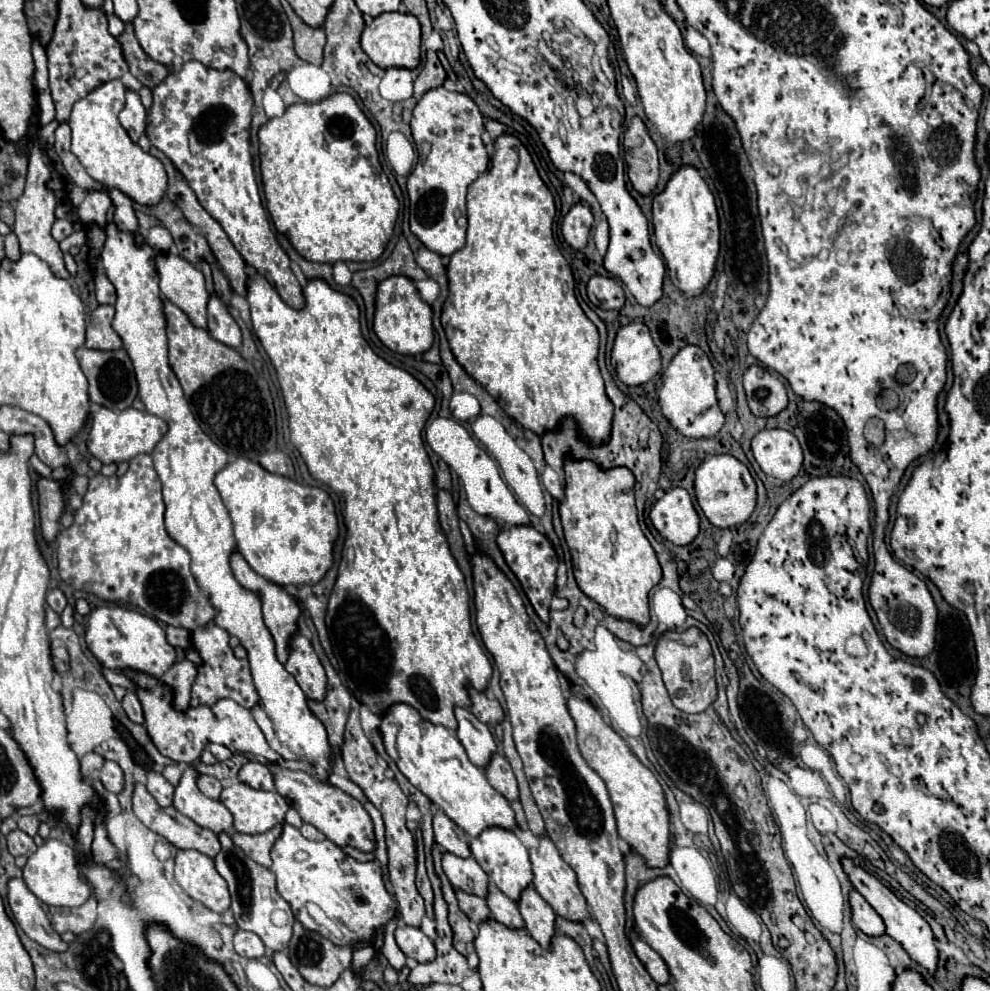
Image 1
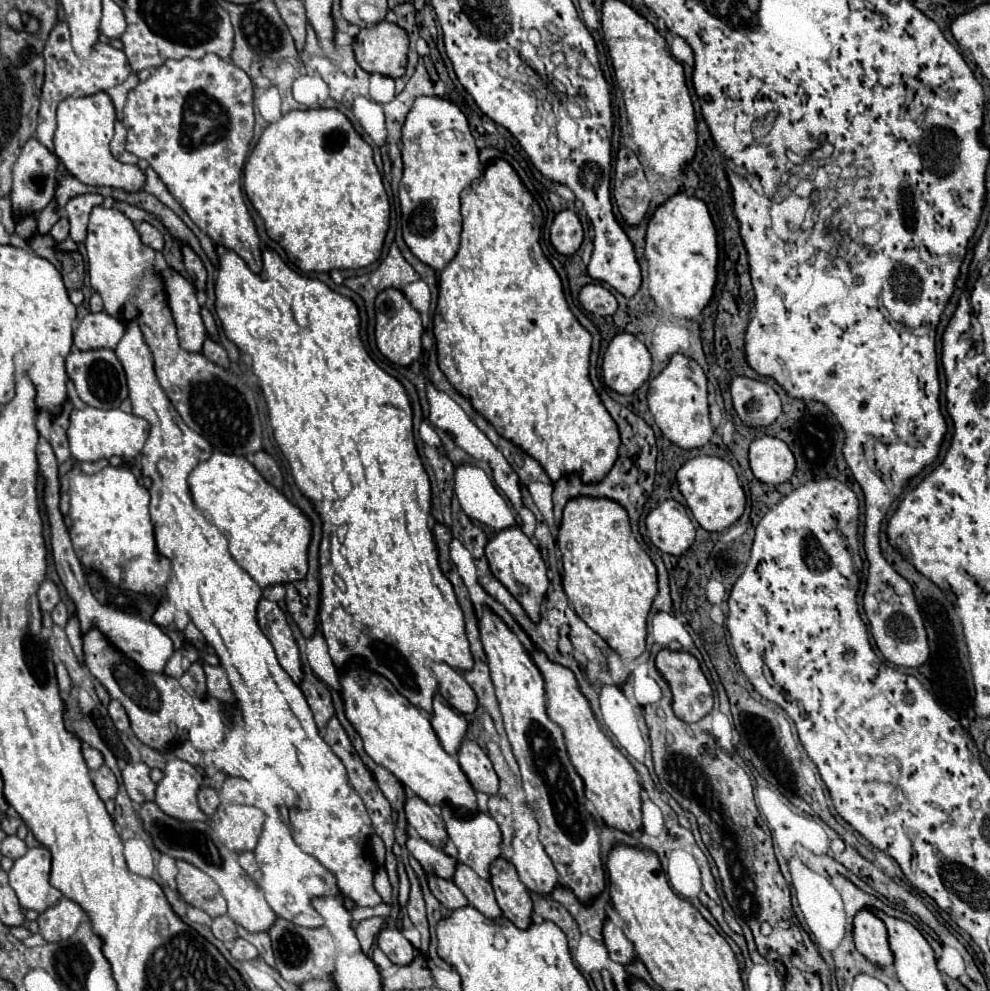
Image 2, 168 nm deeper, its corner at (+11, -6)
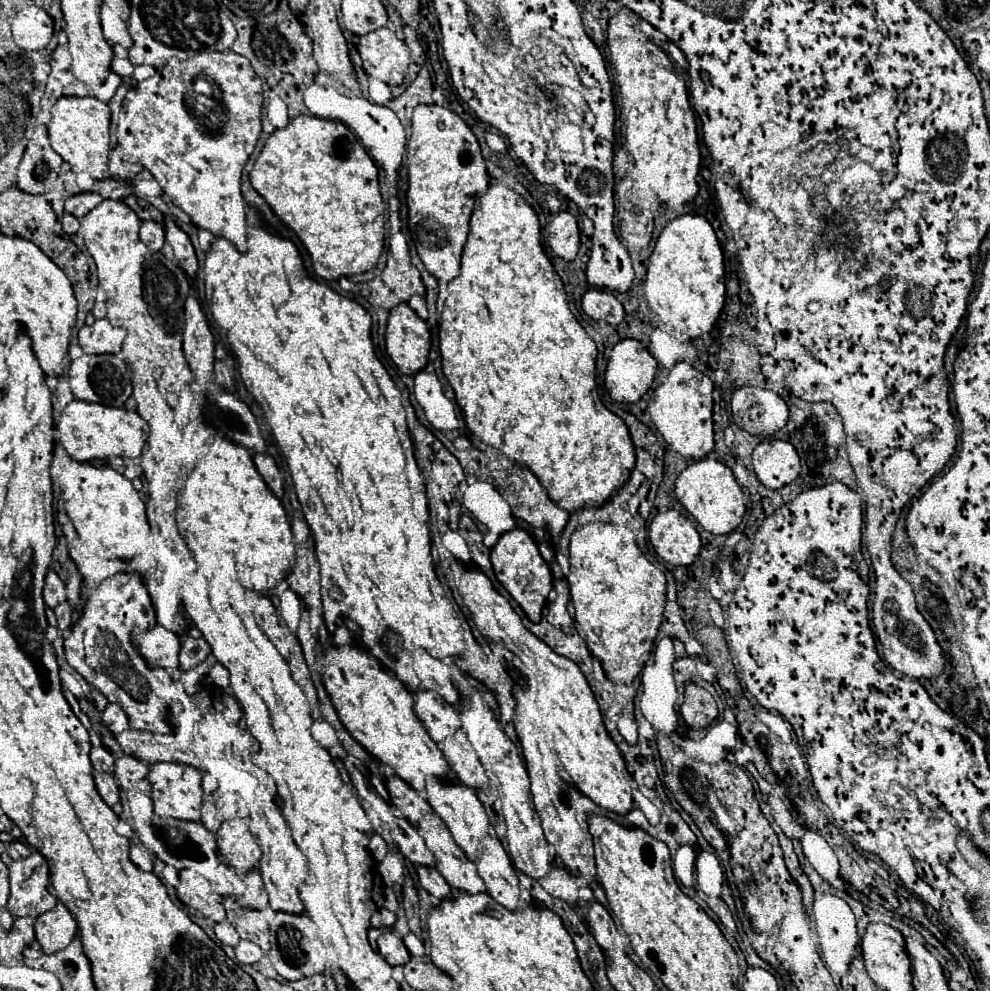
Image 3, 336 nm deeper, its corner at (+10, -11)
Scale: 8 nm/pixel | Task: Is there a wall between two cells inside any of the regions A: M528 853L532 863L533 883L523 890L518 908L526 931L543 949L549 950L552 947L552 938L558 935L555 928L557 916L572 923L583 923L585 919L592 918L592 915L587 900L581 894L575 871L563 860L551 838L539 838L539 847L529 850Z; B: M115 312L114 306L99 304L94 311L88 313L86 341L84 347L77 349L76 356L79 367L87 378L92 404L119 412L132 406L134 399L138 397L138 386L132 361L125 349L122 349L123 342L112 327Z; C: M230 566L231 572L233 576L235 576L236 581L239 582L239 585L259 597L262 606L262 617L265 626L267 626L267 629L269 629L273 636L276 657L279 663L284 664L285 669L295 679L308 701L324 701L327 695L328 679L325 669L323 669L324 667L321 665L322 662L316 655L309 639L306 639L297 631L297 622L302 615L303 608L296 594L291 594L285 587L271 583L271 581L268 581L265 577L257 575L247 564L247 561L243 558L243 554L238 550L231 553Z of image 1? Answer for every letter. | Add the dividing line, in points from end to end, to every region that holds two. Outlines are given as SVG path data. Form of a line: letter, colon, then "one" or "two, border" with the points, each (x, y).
A: two, border (532, 885), (534, 890), (558, 915)
B: two, border (84, 347), (87, 346), (99, 350), (121, 348)
C: two, border (297, 631), (288, 640), (288, 653), (285, 663)

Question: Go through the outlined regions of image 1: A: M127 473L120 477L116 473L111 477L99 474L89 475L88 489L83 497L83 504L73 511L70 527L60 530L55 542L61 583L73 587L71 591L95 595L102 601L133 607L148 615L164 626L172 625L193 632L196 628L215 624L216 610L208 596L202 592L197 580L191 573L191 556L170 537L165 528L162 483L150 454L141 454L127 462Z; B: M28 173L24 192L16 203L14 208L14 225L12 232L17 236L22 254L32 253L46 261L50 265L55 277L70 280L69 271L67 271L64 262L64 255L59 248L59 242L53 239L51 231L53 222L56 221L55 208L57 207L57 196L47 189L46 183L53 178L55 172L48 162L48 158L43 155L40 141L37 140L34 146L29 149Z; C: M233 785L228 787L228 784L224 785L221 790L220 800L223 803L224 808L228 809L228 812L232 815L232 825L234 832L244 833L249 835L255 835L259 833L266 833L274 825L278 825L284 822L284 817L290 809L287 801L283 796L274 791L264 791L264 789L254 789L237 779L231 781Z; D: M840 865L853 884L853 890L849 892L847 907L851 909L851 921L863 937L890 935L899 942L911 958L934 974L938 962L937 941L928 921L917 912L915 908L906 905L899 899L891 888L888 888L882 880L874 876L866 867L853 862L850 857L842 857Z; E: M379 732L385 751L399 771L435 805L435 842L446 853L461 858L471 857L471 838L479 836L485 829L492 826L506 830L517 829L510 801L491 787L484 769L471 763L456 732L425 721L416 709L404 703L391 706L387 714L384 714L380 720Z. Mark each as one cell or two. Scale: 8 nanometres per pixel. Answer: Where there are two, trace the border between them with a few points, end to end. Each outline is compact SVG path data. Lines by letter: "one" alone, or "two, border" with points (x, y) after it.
A: one
B: one
C: one
D: two, border (854, 889), (878, 915), (884, 925), (885, 933)
E: two, border (436, 810), (442, 810), (470, 838)

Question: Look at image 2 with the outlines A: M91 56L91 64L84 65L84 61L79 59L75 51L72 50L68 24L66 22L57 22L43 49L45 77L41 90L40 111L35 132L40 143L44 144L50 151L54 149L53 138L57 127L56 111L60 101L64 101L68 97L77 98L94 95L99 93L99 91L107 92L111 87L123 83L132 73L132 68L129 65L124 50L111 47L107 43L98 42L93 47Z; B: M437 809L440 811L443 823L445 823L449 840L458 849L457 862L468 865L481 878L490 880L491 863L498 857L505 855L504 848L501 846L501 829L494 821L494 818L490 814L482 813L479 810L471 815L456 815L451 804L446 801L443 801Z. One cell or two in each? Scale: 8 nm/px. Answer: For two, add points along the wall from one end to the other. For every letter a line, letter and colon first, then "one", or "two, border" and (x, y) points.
A: one
B: one

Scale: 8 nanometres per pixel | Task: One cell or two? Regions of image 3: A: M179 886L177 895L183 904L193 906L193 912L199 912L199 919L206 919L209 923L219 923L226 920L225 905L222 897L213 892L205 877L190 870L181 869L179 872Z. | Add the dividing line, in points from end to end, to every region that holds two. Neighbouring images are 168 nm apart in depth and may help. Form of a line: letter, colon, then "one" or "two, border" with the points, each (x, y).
A: one

